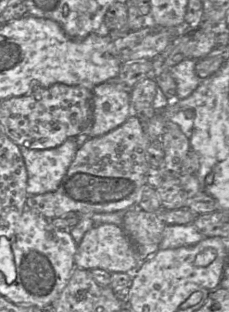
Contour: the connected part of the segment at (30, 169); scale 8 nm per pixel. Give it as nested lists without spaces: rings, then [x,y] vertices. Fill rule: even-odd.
[[[74,137],[51,149],[36,150],[20,147],[27,169],[28,195],[55,191],[66,175],[78,148]]]

